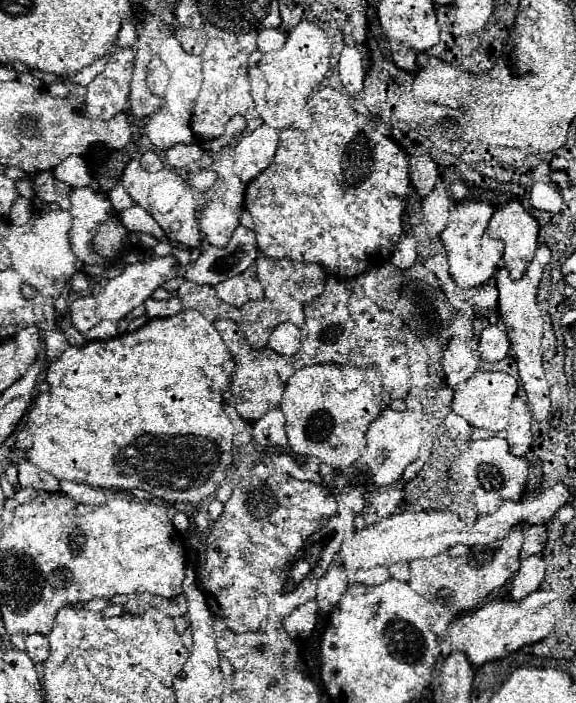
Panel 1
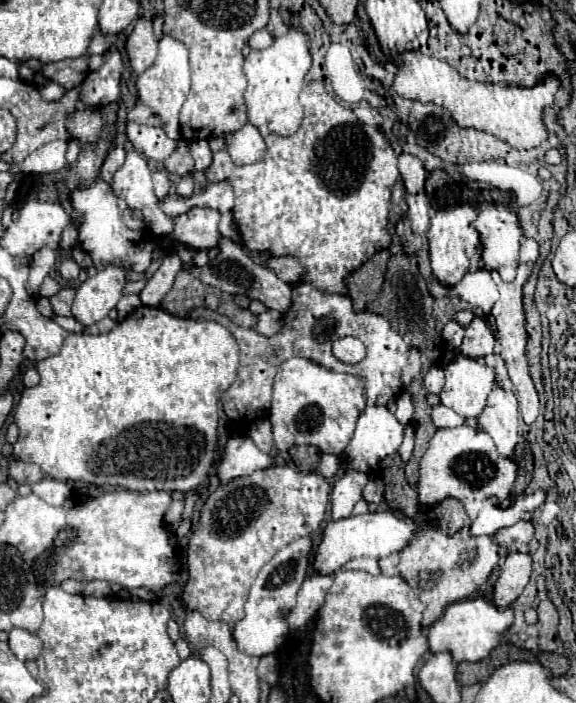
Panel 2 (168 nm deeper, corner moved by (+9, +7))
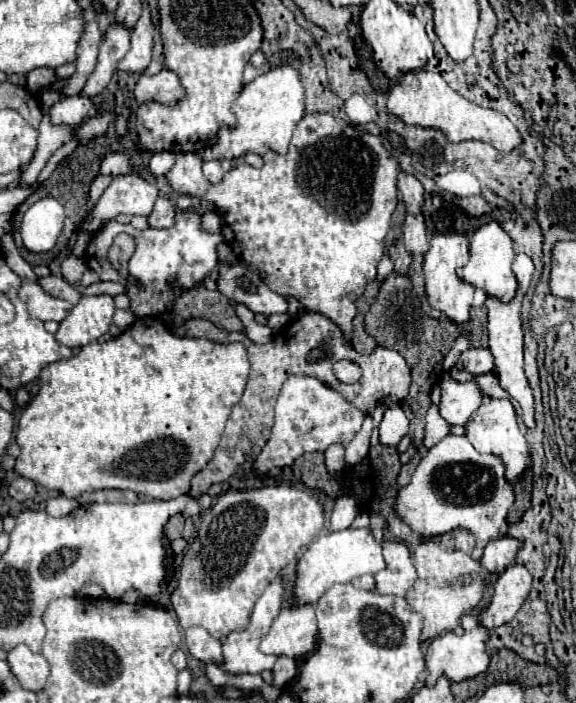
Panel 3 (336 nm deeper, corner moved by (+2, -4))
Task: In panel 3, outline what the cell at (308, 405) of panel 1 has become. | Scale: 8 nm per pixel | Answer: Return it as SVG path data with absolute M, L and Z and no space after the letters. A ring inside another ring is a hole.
M291 375L277 399L275 407L275 423L271 437L263 451L253 461L252 470L255 475L265 477L273 467L287 467L303 453L311 451L325 451L333 443L349 445L349 441L317 441L317 439L331 439L331 435L341 437L345 433L351 433L351 439L361 429L365 415L351 405L347 399L343 399L337 391L325 387L315 377L299 377ZM317 427L317 429L315 429Z

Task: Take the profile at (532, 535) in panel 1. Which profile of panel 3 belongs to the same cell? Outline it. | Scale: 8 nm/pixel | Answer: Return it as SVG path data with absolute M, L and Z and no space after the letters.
M501 537L501 539L489 541L483 549L479 563L487 573L503 573L505 567L515 563L515 555L519 547L521 547L521 541L513 537Z

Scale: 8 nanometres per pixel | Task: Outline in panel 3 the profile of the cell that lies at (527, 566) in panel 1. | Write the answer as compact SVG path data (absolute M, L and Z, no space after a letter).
M509 565L495 581L495 591L489 607L481 615L481 625L485 629L495 629L509 623L531 591L533 577L523 565Z

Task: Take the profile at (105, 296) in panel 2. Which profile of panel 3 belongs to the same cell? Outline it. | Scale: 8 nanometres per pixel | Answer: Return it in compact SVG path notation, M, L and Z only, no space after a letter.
M109 295L83 297L59 323L55 339L65 347L83 347L109 331L113 319L113 299Z

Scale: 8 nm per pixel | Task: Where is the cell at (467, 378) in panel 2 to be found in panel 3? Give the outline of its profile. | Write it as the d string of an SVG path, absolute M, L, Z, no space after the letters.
M449 375L443 377L439 413L449 425L465 425L483 403L483 393L475 381L457 383Z

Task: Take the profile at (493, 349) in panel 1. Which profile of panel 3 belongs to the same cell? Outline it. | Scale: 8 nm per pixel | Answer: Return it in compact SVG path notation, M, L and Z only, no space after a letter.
M467 349L461 353L457 365L457 369L469 371L471 375L483 375L483 373L491 373L495 363L493 363L493 355L489 349Z

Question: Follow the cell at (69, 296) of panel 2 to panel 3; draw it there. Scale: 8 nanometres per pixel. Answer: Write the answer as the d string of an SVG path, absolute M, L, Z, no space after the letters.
M21 281L21 289L19 289L19 297L27 303L27 309L29 309L29 315L35 317L35 319L41 319L41 321L63 321L69 311L71 311L71 303L59 299L59 297L53 297L49 295L39 283L35 281Z

